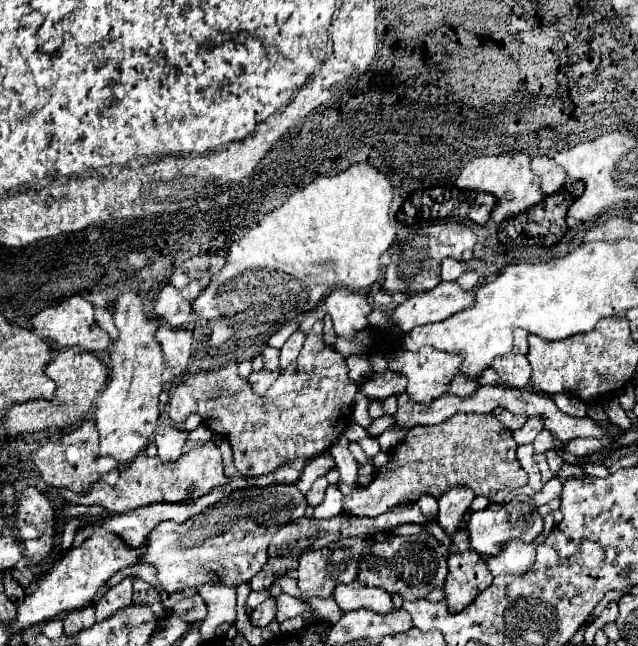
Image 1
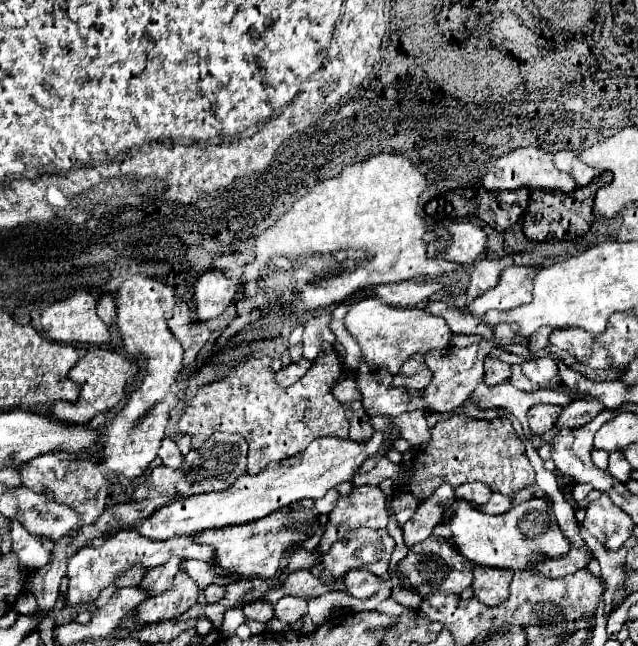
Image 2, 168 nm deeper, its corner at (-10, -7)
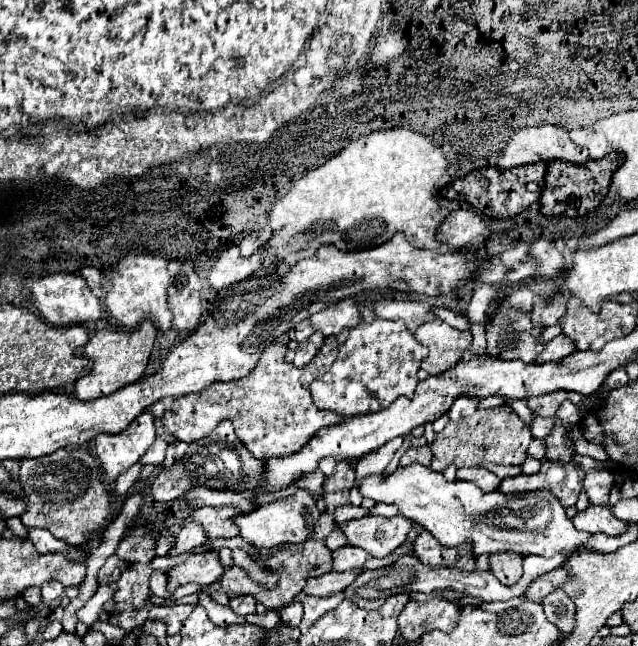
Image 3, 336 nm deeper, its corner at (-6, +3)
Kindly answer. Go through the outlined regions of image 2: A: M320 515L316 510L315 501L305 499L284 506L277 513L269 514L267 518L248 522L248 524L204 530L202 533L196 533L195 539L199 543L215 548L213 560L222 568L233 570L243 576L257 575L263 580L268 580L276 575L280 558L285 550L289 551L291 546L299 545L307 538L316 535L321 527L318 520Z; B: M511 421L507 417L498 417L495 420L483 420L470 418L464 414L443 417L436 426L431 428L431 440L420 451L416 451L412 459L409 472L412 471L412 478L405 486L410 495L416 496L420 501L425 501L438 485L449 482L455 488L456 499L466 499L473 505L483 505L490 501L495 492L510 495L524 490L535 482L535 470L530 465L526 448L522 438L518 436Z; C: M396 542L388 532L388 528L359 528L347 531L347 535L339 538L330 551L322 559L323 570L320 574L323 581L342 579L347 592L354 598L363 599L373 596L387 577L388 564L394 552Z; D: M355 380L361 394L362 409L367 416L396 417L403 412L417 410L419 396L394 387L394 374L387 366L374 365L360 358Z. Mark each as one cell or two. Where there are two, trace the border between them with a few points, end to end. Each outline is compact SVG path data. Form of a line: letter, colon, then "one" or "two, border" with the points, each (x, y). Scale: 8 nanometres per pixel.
A: one
B: two, border (455, 489), (461, 483), (476, 480), (483, 481), (493, 492)
C: two, border (341, 578), (351, 567), (360, 567), (370, 570), (382, 579)
D: one

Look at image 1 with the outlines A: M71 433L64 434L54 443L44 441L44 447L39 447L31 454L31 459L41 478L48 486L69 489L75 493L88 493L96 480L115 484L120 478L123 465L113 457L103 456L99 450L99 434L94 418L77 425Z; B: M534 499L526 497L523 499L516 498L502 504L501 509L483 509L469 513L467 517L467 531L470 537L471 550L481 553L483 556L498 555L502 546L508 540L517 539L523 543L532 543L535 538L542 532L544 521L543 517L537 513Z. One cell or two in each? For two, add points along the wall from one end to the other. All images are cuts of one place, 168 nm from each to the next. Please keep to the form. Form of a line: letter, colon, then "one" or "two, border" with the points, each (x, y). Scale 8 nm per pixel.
A: one
B: one

